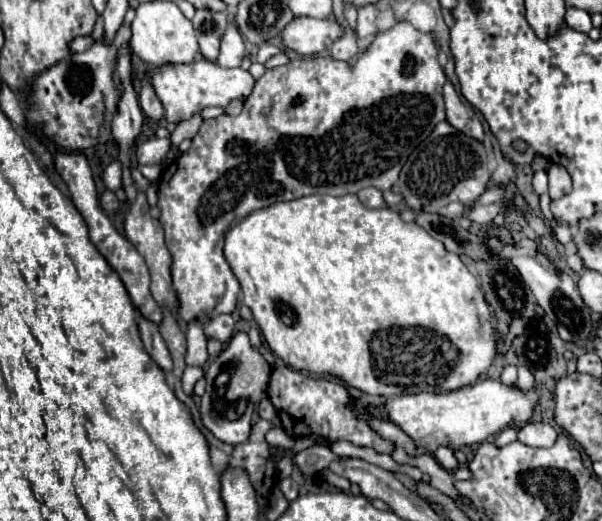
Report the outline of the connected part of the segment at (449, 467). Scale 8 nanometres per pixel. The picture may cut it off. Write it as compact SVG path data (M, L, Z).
M440 447L440 449L434 453L434 459L436 459L446 471L454 471L454 469L458 467L458 461L456 461L456 457L454 457L454 453L452 453L450 447Z

